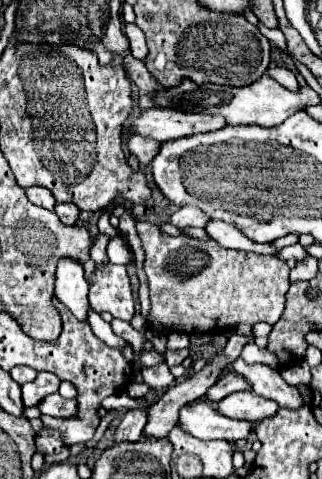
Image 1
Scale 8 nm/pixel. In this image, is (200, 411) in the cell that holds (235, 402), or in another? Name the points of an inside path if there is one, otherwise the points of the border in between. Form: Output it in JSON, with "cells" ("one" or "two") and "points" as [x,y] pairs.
{"cells":"two","points":[[216,409],[216,411],[218,411],[218,413],[221,413],[223,416],[235,420],[246,420],[248,423],[255,424]]}

